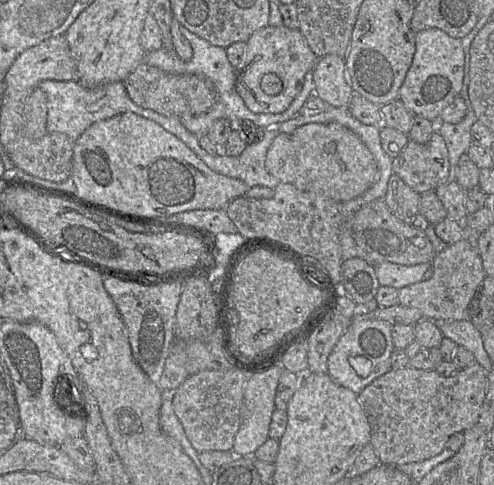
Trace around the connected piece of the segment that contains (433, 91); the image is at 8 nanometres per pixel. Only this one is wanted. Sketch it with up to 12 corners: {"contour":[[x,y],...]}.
{"contour":[[440,27],[417,31],[402,100],[437,127],[461,96],[466,53]]}

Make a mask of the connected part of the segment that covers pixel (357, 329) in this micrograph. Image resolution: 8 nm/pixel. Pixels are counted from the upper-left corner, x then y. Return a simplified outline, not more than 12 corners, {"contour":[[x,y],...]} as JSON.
{"contour":[[356,321],[327,369],[359,392],[394,368],[392,324]]}

